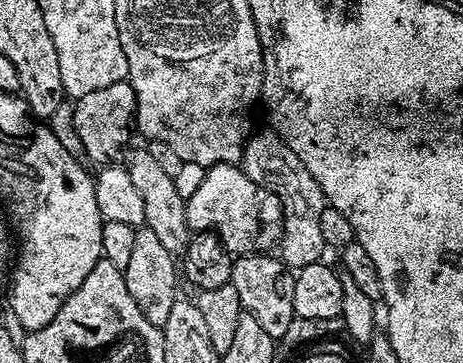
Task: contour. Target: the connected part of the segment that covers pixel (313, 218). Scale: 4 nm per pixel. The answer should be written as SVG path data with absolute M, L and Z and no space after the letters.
M273 129L266 131L255 130L246 141L246 148L240 160L242 172L244 172L252 182L258 187L263 187L265 191L270 191L282 203L282 238L280 240L280 258L287 267L297 269L304 265L312 265L327 254L328 248L320 230L320 213L324 213L327 207L325 197L322 195L320 185L312 173L308 173L308 168L304 166L304 161L288 149L288 145Z

